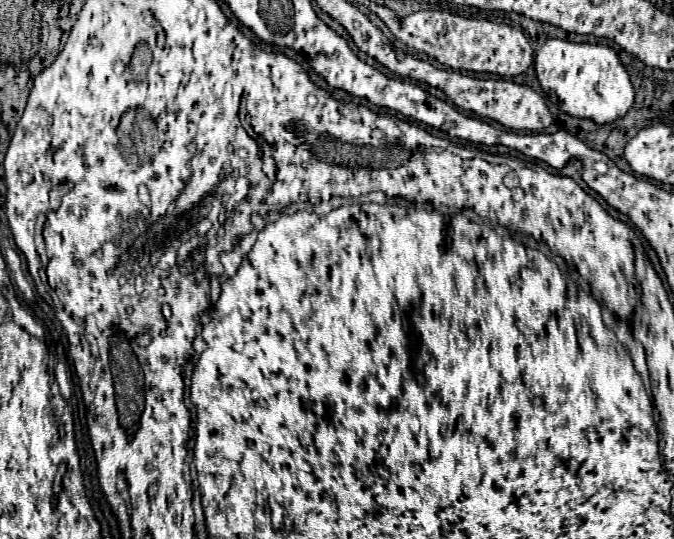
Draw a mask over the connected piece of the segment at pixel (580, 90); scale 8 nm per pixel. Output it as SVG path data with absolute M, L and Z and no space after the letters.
M547 39L535 53L534 69L544 93L555 91L559 109L571 117L593 119L595 123L613 123L623 117L635 99L635 89L619 55L609 45L571 43L565 39Z

